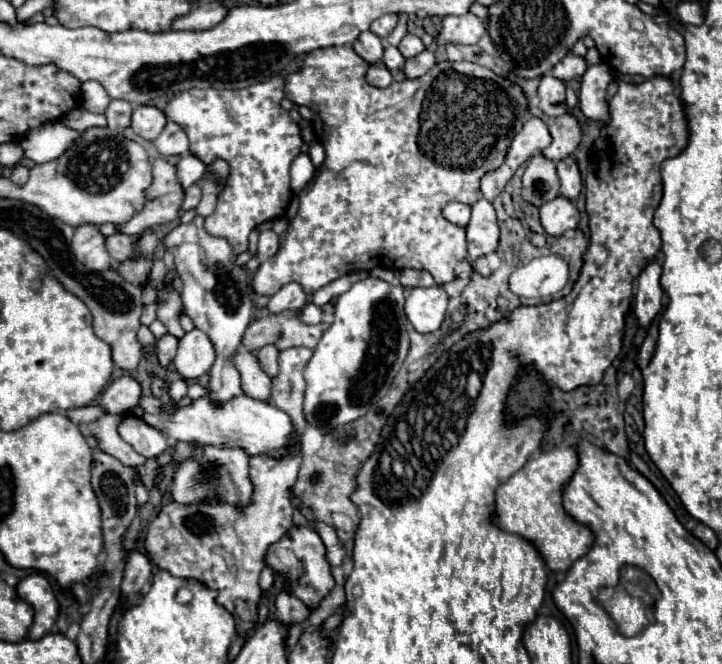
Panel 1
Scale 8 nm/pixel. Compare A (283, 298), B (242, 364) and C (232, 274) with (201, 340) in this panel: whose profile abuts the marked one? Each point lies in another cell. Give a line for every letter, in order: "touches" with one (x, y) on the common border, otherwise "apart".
A: apart
B: apart
C: touches (212, 345)

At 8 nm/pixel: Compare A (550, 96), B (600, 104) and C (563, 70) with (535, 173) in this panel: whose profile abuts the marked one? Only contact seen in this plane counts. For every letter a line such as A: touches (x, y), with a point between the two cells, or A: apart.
A: apart
B: apart
C: apart

